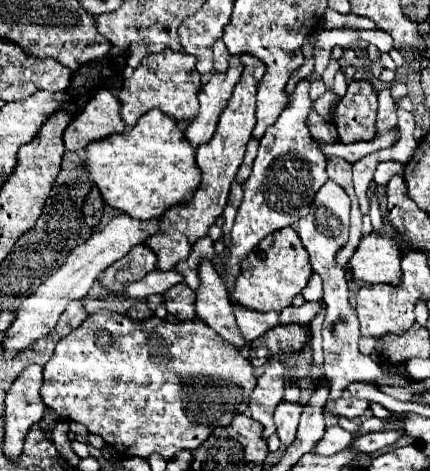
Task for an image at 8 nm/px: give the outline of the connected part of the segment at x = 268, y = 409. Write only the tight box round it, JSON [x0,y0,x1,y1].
[249,360,285,438]

